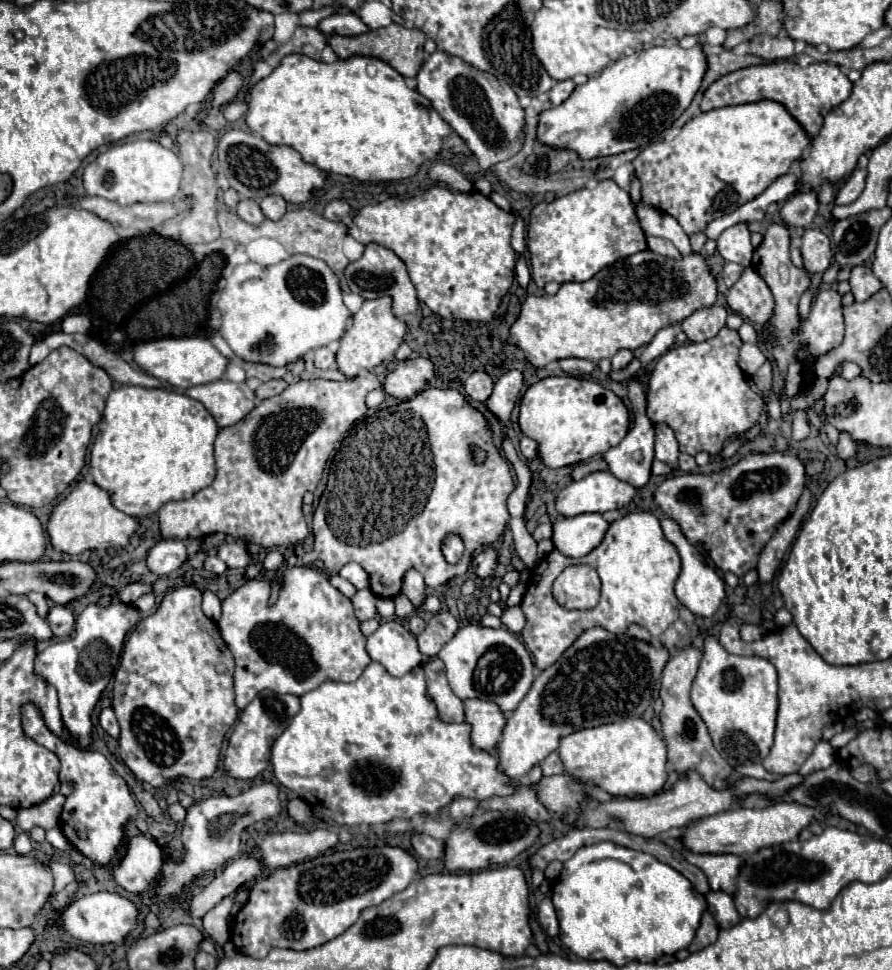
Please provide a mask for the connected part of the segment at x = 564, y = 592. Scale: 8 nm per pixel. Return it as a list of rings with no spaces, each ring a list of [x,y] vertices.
[[[567,566],[553,582],[553,598],[567,610],[587,610],[599,602],[599,586],[595,568]]]

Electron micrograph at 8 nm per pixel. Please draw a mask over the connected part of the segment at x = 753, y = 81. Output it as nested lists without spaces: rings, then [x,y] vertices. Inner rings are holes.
[[[781,60],[781,62],[749,66],[749,68],[743,68],[743,70],[737,70],[733,74],[719,78],[705,90],[703,100],[701,100],[701,110],[707,112],[713,108],[731,106],[731,104],[773,100],[787,108],[787,112],[803,126],[809,138],[815,138],[823,126],[823,112],[829,112],[835,106],[839,106],[843,100],[847,100],[851,94],[851,88],[853,84],[835,64],[813,62],[807,68],[801,68],[795,62]]]

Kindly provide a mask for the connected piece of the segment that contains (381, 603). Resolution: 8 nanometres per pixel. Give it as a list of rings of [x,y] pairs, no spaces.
[[[379,598],[377,600],[377,612],[381,618],[393,618],[393,614],[395,614],[393,600],[391,598]]]

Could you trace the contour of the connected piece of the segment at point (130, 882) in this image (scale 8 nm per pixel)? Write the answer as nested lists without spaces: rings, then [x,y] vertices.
[[[135,836],[129,840],[129,848],[119,866],[113,868],[113,878],[131,894],[149,892],[151,884],[161,874],[161,848],[155,840],[145,836]]]

